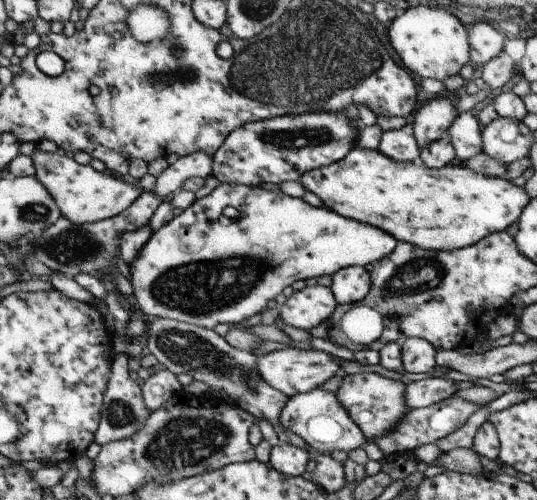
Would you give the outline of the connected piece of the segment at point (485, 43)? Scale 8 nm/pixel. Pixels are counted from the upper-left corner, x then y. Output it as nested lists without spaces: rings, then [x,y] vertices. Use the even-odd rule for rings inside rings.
[[[480,22],[468,28],[468,58],[472,65],[484,64],[496,58],[503,50],[504,36],[489,24]]]

